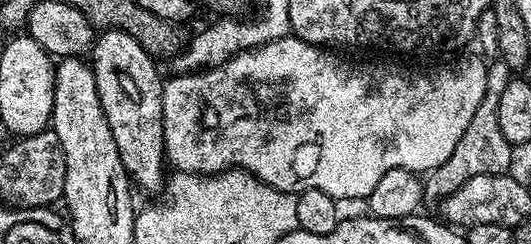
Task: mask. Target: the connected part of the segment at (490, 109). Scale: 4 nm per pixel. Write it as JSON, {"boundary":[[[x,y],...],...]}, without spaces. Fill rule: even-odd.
{"boundary":[[[495,58],[488,63],[485,78],[485,98],[481,98],[481,106],[477,106],[477,114],[469,121],[465,134],[457,141],[453,154],[441,162],[432,172],[426,173],[423,180],[423,199],[428,205],[438,205],[457,186],[461,186],[469,178],[477,178],[481,174],[508,175],[511,169],[511,152],[513,145],[501,134],[501,126],[497,123],[497,105],[501,103],[501,94],[505,86],[513,79],[513,70],[501,58]]]}

